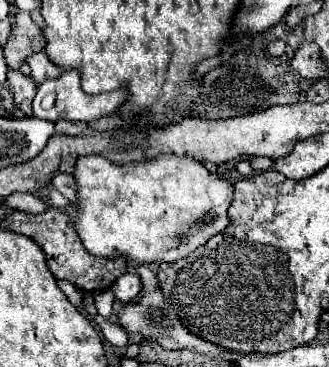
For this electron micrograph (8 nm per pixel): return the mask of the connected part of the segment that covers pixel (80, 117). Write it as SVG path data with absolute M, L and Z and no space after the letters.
M71 69L71 71L63 71L57 79L49 79L43 81L39 85L39 91L33 99L33 115L41 117L41 119L49 119L49 121L57 121L57 119L69 119L69 121L91 121L97 117L105 117L115 113L129 97L127 89L115 89L111 93L101 93L101 95L87 95L81 89L81 73Z

